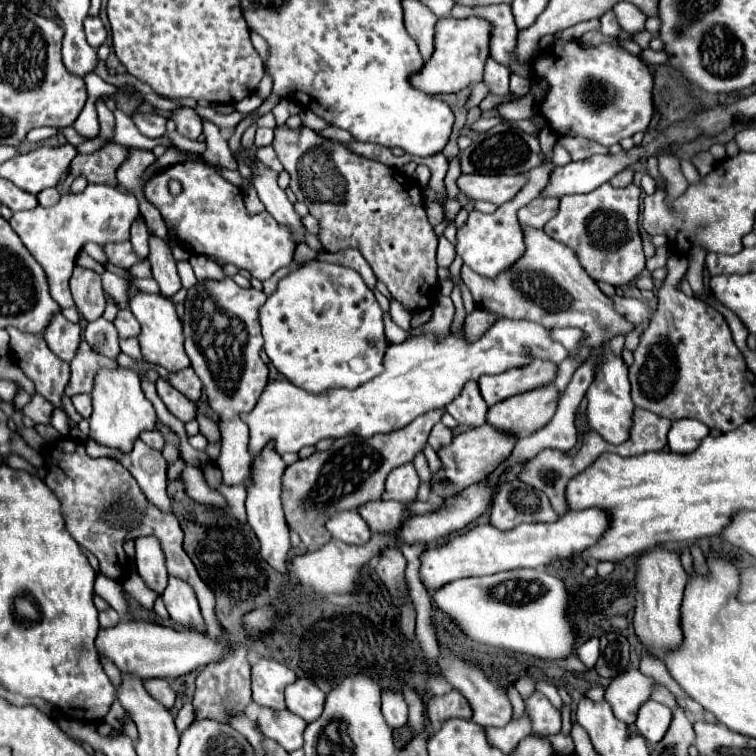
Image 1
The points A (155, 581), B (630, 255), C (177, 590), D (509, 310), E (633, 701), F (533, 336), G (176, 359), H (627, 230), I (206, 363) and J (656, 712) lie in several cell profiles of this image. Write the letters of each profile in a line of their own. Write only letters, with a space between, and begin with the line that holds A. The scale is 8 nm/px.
A
B H
C
D
E
F
G
I
J

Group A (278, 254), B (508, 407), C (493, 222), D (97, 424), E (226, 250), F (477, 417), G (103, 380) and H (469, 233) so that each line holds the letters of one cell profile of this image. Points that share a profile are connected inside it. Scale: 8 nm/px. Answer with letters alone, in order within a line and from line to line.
A E
B
C H
D G
F

